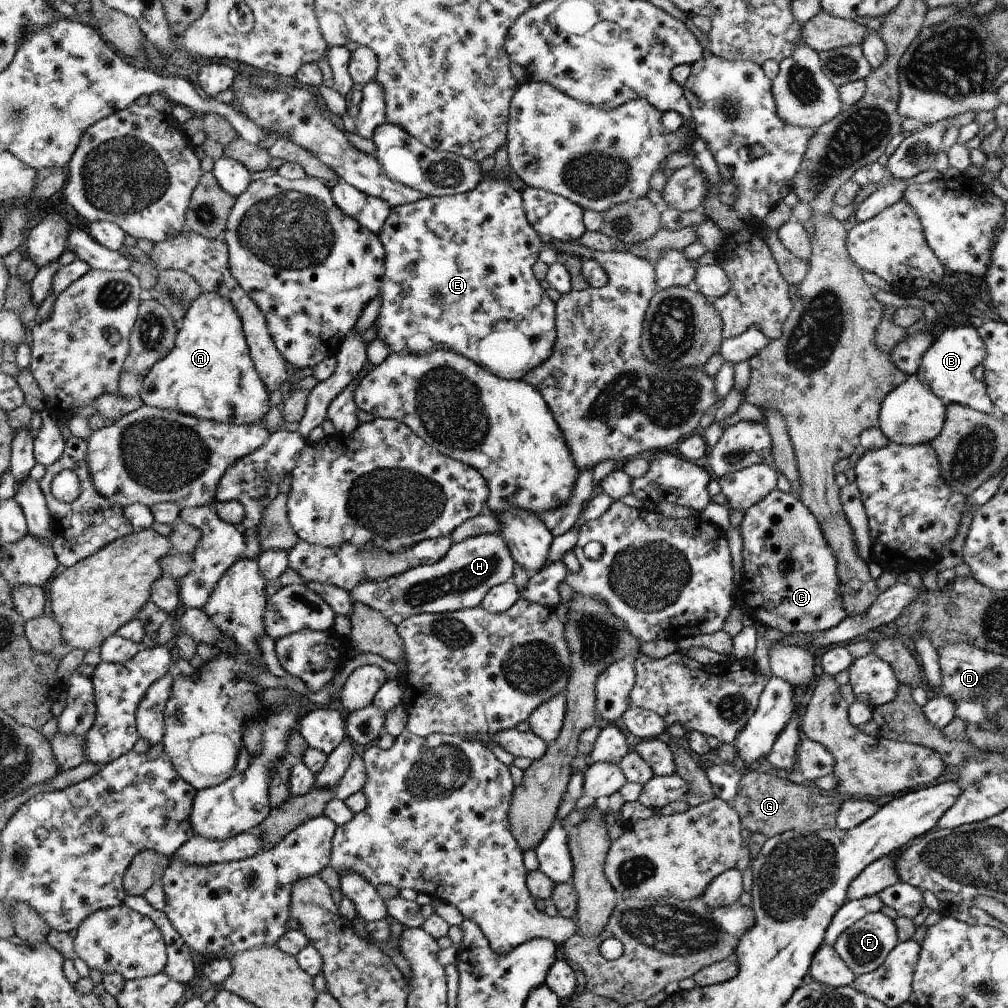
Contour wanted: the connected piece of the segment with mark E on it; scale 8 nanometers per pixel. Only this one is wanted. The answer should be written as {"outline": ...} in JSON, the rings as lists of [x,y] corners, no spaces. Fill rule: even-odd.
{"outline":[[[506,142],[498,148],[495,157],[495,164],[490,171],[490,176],[485,176],[474,187],[474,190],[458,193],[454,195],[444,195],[442,197],[418,198],[416,202],[410,202],[392,208],[390,216],[386,219],[384,226],[378,234],[382,246],[385,250],[384,270],[382,272],[380,294],[381,307],[379,315],[374,324],[376,328],[376,338],[386,342],[390,348],[390,354],[420,354],[430,351],[437,351],[441,348],[457,352],[482,368],[487,368],[492,374],[506,379],[520,380],[538,364],[542,364],[550,354],[554,352],[554,342],[556,342],[556,303],[552,301],[542,286],[536,279],[532,266],[538,260],[540,252],[547,247],[547,241],[540,236],[528,222],[523,209],[523,198],[521,192],[510,184],[511,168],[509,156],[506,150]]]}

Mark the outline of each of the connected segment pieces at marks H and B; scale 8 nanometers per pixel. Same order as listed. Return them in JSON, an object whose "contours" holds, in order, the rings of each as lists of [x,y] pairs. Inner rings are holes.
{"contours":[[[[483,534],[453,544],[448,554],[428,566],[415,566],[394,578],[362,582],[350,590],[354,602],[362,602],[388,619],[394,614],[403,618],[422,613],[452,613],[462,609],[480,607],[485,594],[493,586],[512,580],[515,560],[502,535]]],[[[958,325],[945,328],[937,335],[930,348],[922,355],[922,360],[915,373],[918,380],[928,386],[938,398],[942,399],[944,404],[960,403],[984,412],[984,414],[997,415],[996,408],[986,392],[984,382],[978,380],[972,373],[976,366],[982,364],[984,358],[986,358],[986,346],[979,332],[974,327]]]]}

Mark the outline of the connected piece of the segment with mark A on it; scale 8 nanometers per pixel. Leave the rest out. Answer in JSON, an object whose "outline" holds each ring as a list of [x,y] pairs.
{"outline":[[[201,292],[197,300],[193,302],[192,308],[185,314],[184,320],[179,323],[179,331],[177,333],[176,348],[169,354],[168,357],[164,357],[162,360],[158,360],[156,364],[150,369],[150,372],[143,380],[143,386],[140,396],[144,405],[150,405],[159,409],[175,410],[188,416],[193,416],[199,419],[213,420],[221,423],[234,423],[237,425],[243,424],[259,424],[266,422],[265,418],[269,414],[270,404],[268,404],[268,387],[261,375],[258,374],[256,364],[253,362],[251,351],[249,350],[248,339],[245,337],[244,323],[242,322],[241,315],[238,314],[236,307],[230,299],[222,298],[218,292]]]}

